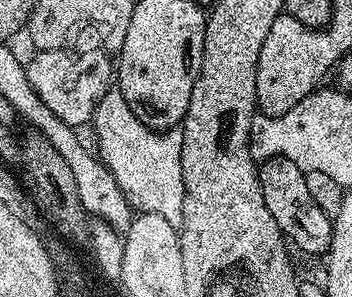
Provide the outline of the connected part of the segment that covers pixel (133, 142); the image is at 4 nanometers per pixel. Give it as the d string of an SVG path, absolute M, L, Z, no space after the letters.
M111 87L96 105L91 123L99 145L98 156L114 175L131 207L140 212L163 215L169 222L178 224L185 194L180 130L147 127L116 87Z

